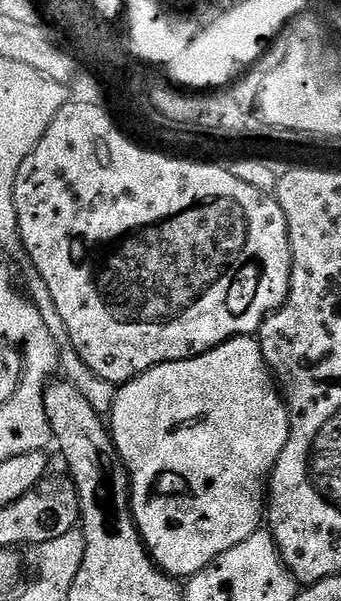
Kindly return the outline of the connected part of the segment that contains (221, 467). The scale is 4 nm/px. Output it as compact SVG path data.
M245 336L231 338L229 342L223 342L221 346L215 346L196 358L158 364L142 372L142 376L123 383L115 391L110 413L110 433L112 443L120 453L120 459L127 466L128 477L132 480L132 519L140 529L140 539L144 541L149 554L165 574L170 574L177 580L187 580L192 575L202 572L202 568L206 568L215 558L222 556L222 552L230 552L234 544L242 544L246 536L254 536L254 532L261 529L266 518L266 483L271 479L278 456L282 456L282 448L286 448L286 440L290 436L290 420L288 405L284 403L283 393L262 356L259 341L255 337Z

